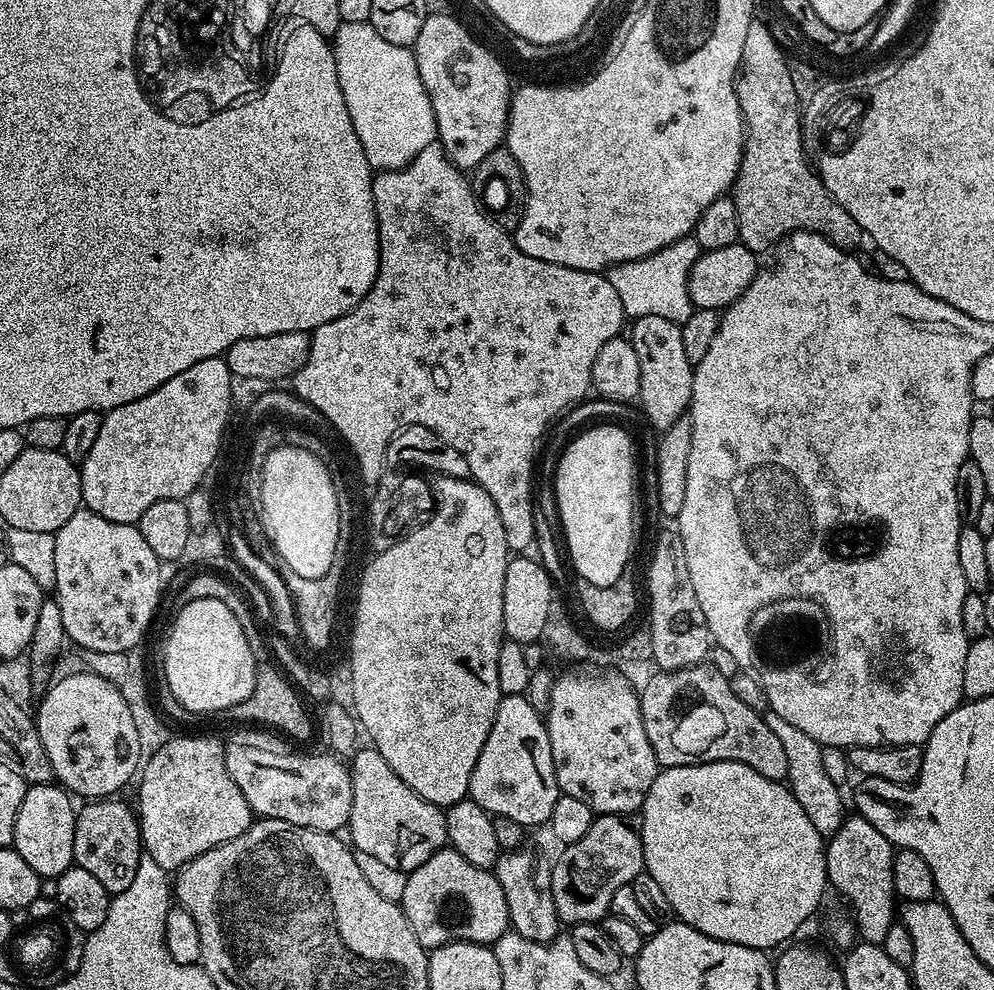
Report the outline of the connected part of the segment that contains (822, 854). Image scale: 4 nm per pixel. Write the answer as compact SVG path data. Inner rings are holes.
M715 760L709 764L687 764L673 768L660 768L654 782L644 799L644 806L638 813L638 831L644 855L644 871L658 882L662 894L666 894L666 902L674 913L675 919L681 924L694 926L702 934L710 938L718 938L722 942L734 942L742 946L750 946L761 950L779 949L791 941L794 930L802 926L802 922L817 915L816 907L824 900L824 888L829 887L828 871L826 870L826 840L814 828L806 811L798 804L787 783L762 778L758 770L750 770L742 762Z

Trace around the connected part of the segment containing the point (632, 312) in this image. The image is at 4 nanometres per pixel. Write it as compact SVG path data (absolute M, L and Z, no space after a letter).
M685 238L675 240L670 246L640 260L619 265L611 273L610 279L622 298L625 317L657 316L672 320L678 325L690 318L694 305L688 293L688 277L691 276L692 267L701 251L700 243L696 239Z

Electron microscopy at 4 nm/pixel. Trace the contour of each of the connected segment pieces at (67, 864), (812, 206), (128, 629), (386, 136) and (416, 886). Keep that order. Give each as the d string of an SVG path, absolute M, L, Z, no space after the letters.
M52 782L31 785L22 798L22 806L14 822L11 847L22 854L22 858L26 858L26 863L30 865L30 870L34 870L42 878L61 876L64 871L73 867L77 809L72 808L72 801L73 797L63 787Z
M760 18L753 19L750 30L746 30L746 43L742 46L740 71L736 77L738 106L744 115L746 129L744 157L734 185L740 223L739 243L751 252L763 254L793 232L817 232L842 249L855 249L862 240L858 222L854 222L848 211L829 194L810 163L800 120L802 109L791 81L789 63L775 34Z
M81 506L64 526L54 533L54 574L56 575L56 587L54 598L62 610L62 626L69 641L74 640L78 645L89 651L116 651L131 652L137 647L136 643L148 632L148 627L152 624L152 619L156 616L156 607L160 604L160 568L162 561L150 550L146 538L142 538L139 527L135 523L124 523L122 521L111 521L108 517L92 511L88 507Z
M341 23L335 29L334 36L336 40L332 44L332 53L336 56L337 80L344 95L346 110L350 114L350 122L358 134L358 142L362 142L368 165L374 170L406 167L430 143L432 120L432 104L428 101L428 91L418 74L415 55L408 50L376 52L378 37L369 23Z
M450 846L439 848L430 858L426 858L426 862L422 862L422 866L407 873L407 878L406 890L398 903L410 922L413 934L425 950L440 948L453 940L492 946L504 932L509 931L506 894L502 894L502 886L496 881L495 875L489 869L470 866L470 862L466 862L466 858L462 858L462 854Z

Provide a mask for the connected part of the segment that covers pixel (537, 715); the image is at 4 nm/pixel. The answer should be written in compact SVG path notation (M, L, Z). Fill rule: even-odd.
M504 694L498 702L490 734L478 762L470 774L468 796L493 818L501 816L524 828L547 825L550 810L558 802L561 790L556 781L554 758L550 754L550 738L545 717L524 694Z

